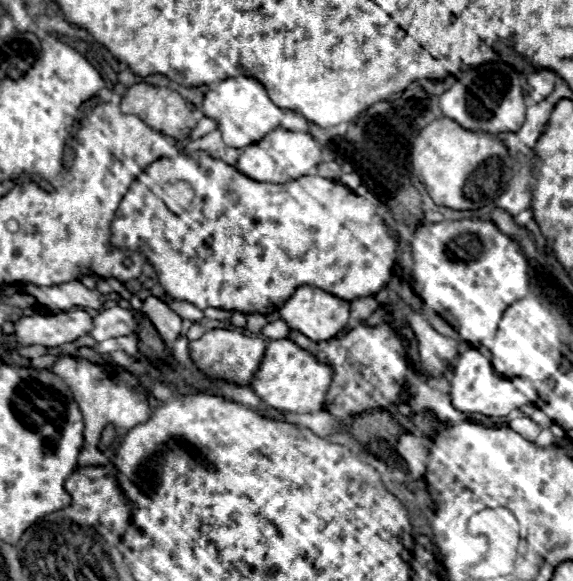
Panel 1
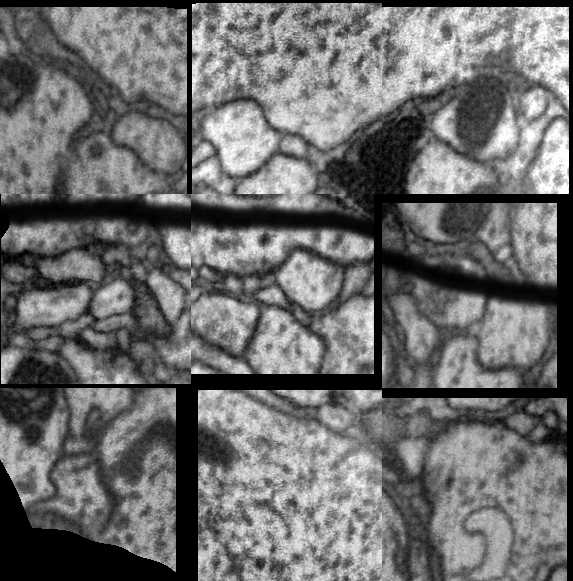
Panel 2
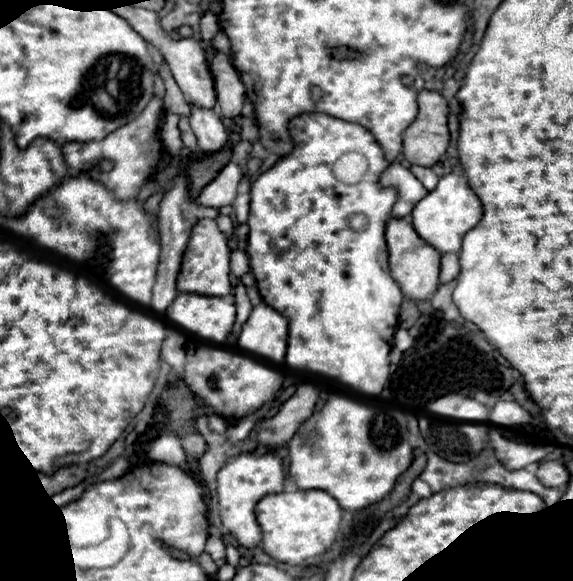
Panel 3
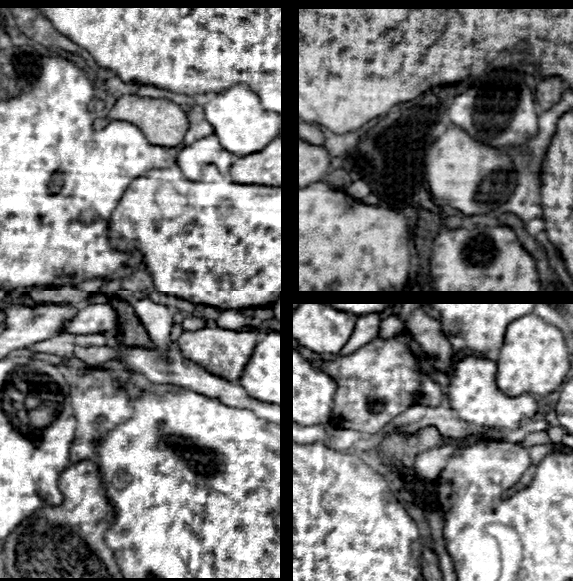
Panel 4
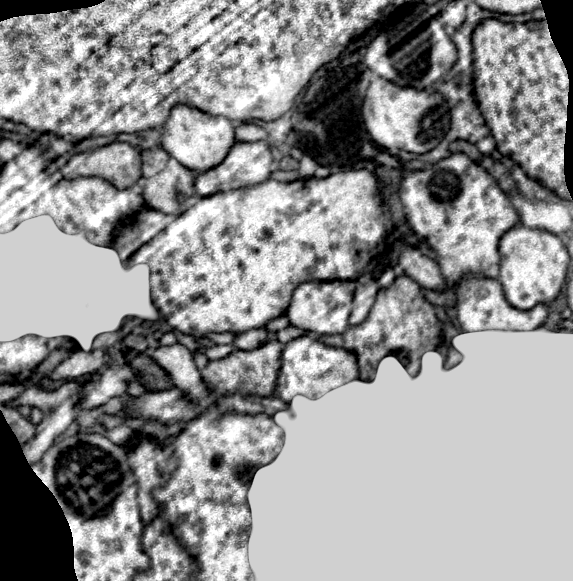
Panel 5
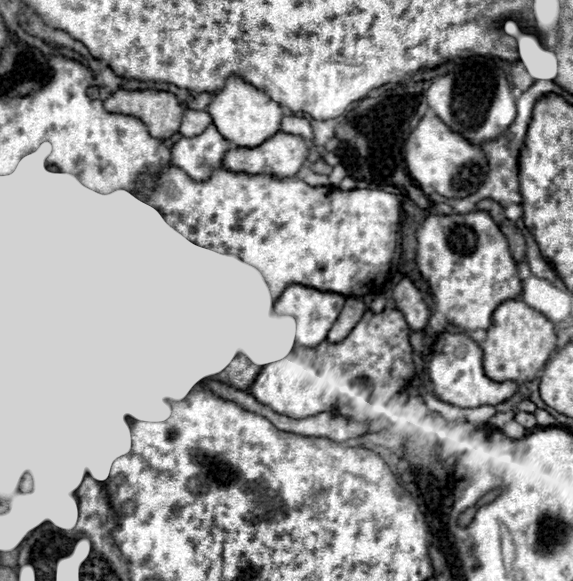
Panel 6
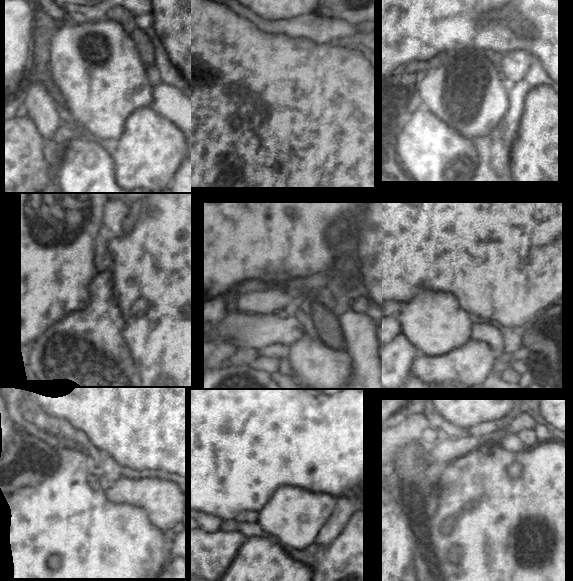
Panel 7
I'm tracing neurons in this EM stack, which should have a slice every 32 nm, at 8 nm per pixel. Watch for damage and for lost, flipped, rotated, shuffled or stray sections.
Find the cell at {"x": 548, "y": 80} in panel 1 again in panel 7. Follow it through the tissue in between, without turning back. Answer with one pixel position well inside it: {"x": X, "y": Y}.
{"x": 515, "y": 64}

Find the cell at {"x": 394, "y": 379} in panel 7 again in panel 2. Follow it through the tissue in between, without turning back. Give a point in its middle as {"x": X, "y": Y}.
{"x": 210, "y": 173}

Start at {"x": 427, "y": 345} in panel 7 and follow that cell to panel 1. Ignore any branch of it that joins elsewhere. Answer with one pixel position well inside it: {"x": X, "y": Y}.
{"x": 240, "y": 105}

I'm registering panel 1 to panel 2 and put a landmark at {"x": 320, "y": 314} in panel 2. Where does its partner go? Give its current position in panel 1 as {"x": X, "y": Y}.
{"x": 326, "y": 343}

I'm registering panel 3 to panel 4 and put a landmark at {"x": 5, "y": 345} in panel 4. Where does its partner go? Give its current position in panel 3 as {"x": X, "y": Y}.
{"x": 162, "y": 44}

